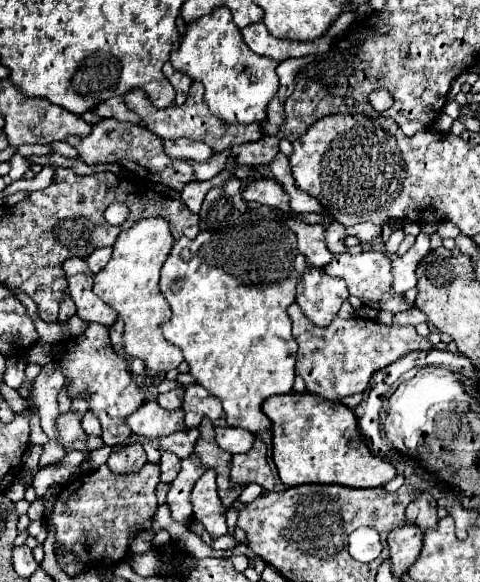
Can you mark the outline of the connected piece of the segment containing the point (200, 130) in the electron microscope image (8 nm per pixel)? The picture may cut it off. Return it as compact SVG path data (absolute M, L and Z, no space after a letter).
M194 82L190 86L190 92L188 92L188 98L182 106L168 106L166 110L160 110L160 108L154 108L144 90L130 90L126 96L124 96L124 102L126 106L138 114L140 122L152 130L156 136L160 136L162 140L170 140L170 138L190 138L190 140L200 140L204 144L208 144L214 152L220 152L220 150L226 150L228 146L238 146L238 144L244 144L244 142L254 142L260 138L260 124L224 124L220 122L218 118L214 118L204 100L202 100L202 84L200 82Z

